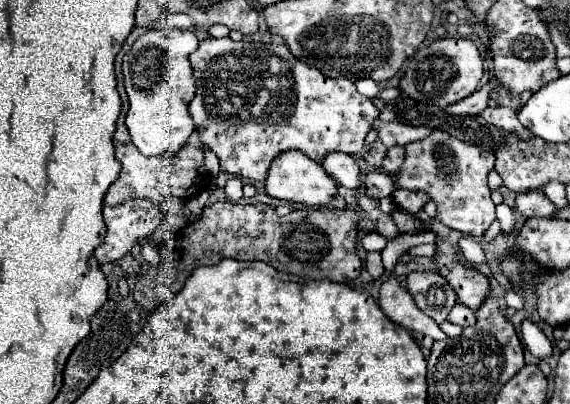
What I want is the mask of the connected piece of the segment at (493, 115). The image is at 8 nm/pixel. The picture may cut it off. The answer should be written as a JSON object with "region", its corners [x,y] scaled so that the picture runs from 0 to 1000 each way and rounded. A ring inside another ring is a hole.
{"region":[[[895,262],[853,267],[853,272],[842,277],[842,287],[846,287],[853,302],[860,302],[860,307],[881,317],[884,327],[898,327],[898,332],[912,337],[916,347],[930,347],[930,342],[933,342],[933,332],[930,332],[916,307],[912,307],[905,277],[902,277]]]}

